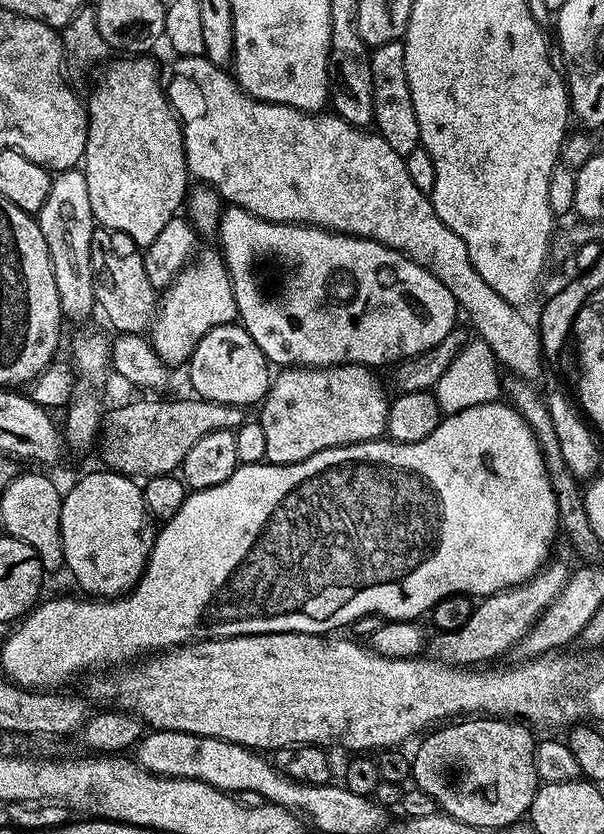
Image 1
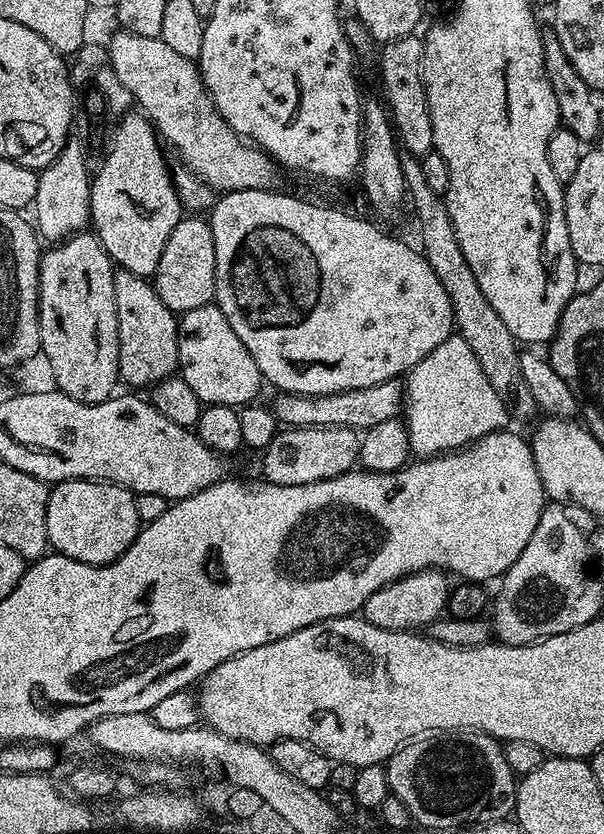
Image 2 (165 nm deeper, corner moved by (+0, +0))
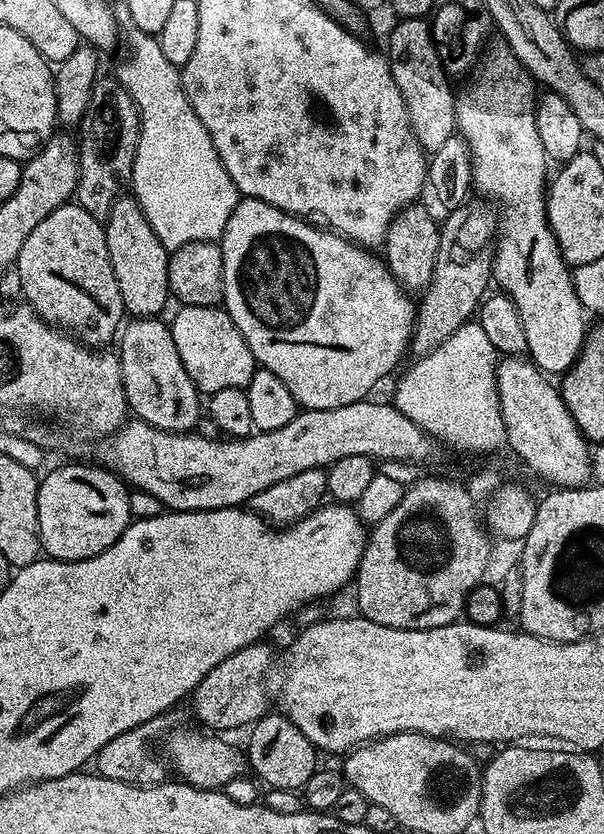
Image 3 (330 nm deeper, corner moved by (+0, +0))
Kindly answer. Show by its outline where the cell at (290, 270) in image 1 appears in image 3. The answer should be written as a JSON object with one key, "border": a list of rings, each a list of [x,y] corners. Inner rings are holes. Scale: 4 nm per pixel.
{"border":[[[241,198],[236,203],[234,214],[230,214],[230,222],[226,222],[226,230],[218,243],[222,250],[222,266],[224,267],[222,307],[225,312],[230,314],[230,318],[234,318],[234,326],[238,326],[238,330],[242,330],[242,338],[246,338],[246,346],[250,346],[257,365],[270,370],[270,374],[278,374],[278,378],[282,378],[282,382],[286,382],[290,394],[294,394],[296,403],[301,409],[330,410],[338,406],[350,406],[354,402],[365,399],[371,393],[368,391],[379,380],[386,379],[395,370],[396,363],[403,358],[404,352],[406,356],[409,351],[412,328],[416,324],[418,311],[413,297],[409,295],[404,285],[393,278],[391,269],[379,255],[373,254],[367,248],[360,247],[359,244],[352,243],[339,232],[317,226],[290,212],[278,210],[274,206],[270,206],[270,202]]]}

